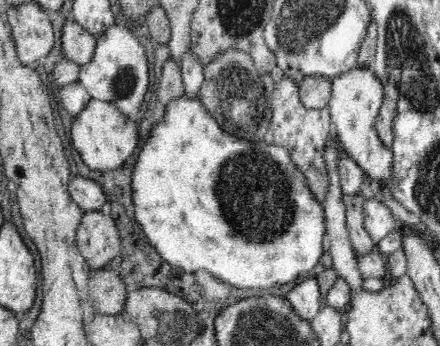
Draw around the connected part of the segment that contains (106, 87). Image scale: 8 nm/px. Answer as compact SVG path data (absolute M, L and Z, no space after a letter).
M119 20L96 37L96 49L93 57L80 66L78 82L91 97L114 103L123 114L134 118L141 109L143 96L149 84L149 63L145 49L131 29Z

